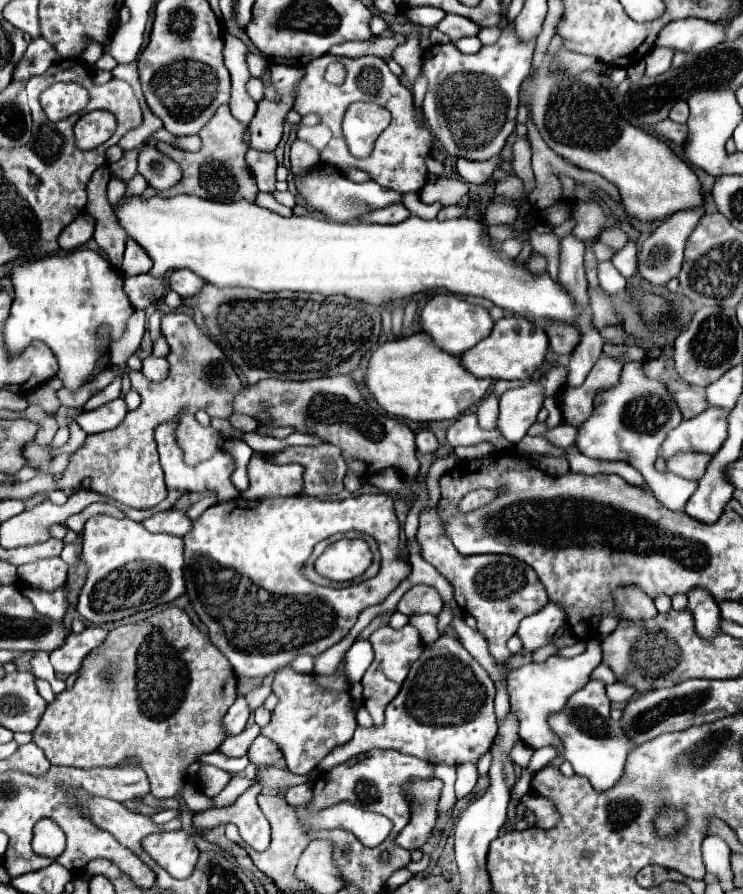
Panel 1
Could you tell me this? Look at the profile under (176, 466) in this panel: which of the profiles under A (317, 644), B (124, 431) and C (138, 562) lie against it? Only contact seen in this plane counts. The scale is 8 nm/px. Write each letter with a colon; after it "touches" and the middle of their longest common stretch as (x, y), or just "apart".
A: touches (229, 500)
B: touches (160, 465)
C: touches (133, 520)

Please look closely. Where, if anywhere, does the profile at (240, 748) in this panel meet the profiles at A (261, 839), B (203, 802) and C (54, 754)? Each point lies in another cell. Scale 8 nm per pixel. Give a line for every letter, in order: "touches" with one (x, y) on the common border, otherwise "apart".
A: apart
B: apart
C: touches (221, 743)

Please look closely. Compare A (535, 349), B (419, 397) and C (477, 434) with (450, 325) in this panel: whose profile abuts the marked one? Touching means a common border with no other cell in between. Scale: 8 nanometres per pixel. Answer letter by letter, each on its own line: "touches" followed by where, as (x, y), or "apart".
A: touches (479, 341)
B: touches (438, 345)
C: apart

